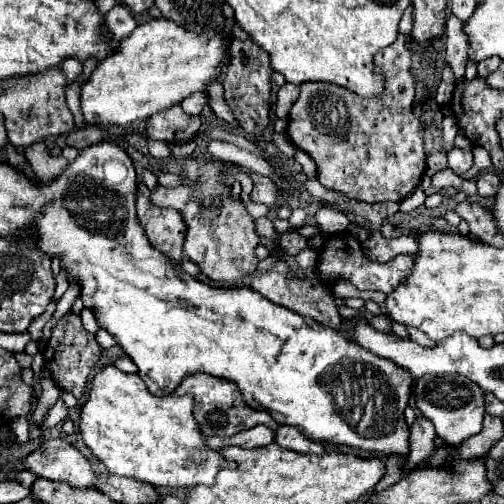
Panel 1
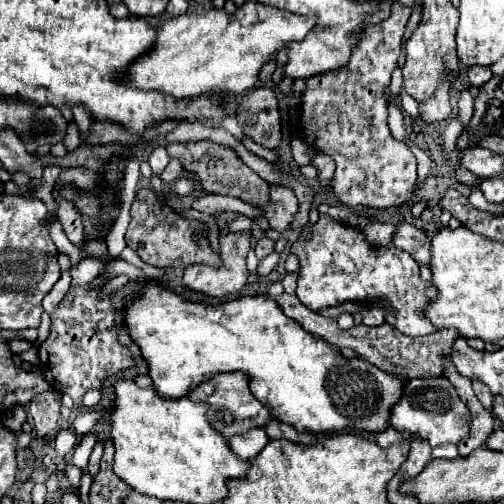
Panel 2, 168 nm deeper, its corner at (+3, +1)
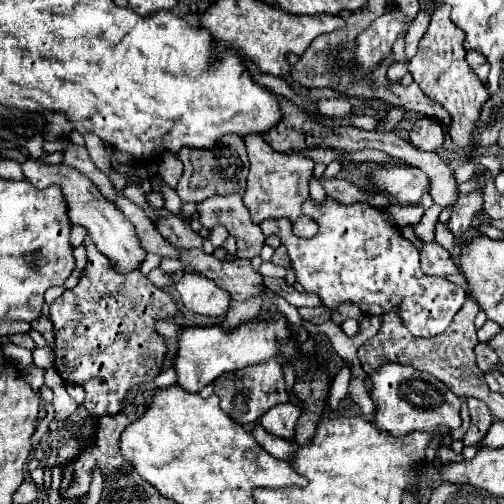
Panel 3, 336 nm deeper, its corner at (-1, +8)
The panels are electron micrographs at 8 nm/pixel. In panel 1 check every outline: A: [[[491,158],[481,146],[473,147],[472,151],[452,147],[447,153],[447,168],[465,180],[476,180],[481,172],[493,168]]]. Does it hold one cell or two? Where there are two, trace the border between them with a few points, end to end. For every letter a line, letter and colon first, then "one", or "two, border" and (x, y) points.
A: two, border (472, 151), (471, 166), (467, 171), (459, 175)

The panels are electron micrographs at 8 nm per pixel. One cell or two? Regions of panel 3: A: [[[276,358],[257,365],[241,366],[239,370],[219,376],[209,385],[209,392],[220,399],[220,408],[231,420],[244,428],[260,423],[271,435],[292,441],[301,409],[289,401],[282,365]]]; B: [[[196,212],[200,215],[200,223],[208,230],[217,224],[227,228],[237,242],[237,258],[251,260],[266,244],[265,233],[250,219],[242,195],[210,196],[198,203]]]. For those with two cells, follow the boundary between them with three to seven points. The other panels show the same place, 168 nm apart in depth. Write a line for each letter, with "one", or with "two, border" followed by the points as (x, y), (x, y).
A: two, border (289, 401), (276, 404), (268, 409), (258, 422)
B: one

